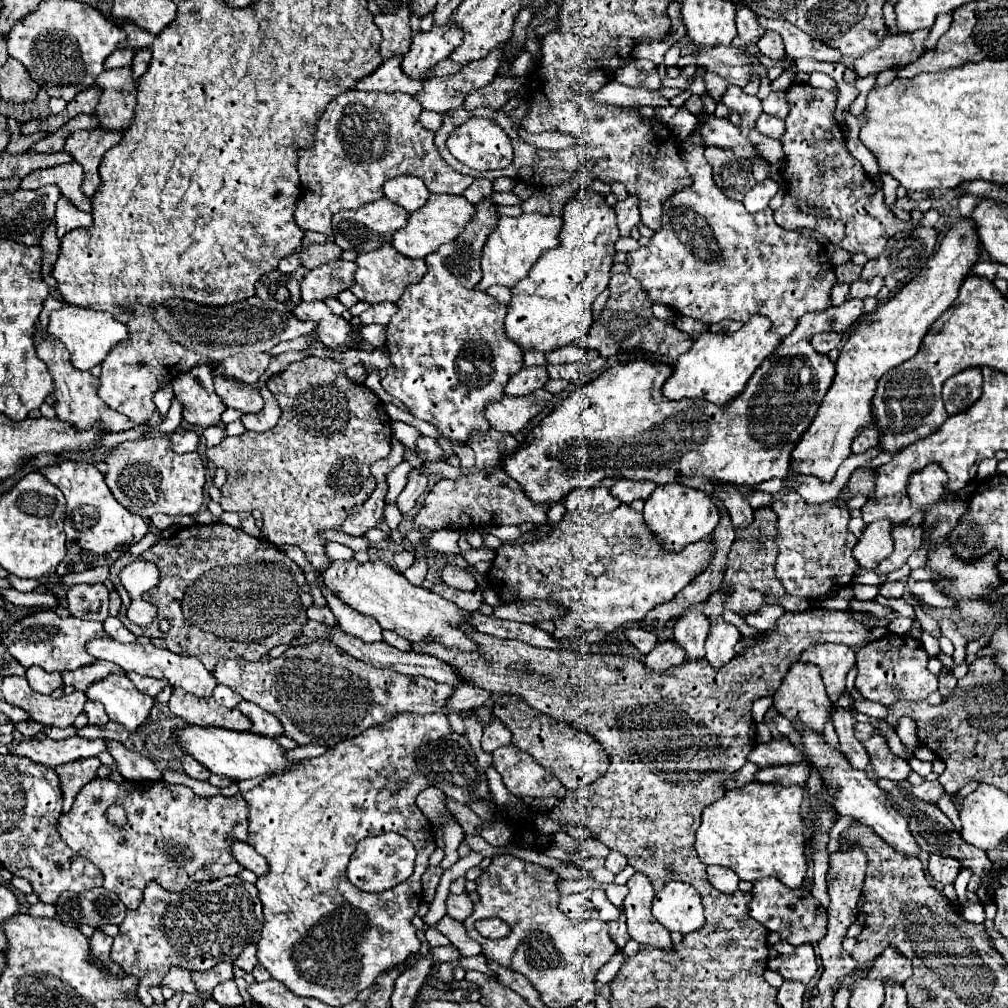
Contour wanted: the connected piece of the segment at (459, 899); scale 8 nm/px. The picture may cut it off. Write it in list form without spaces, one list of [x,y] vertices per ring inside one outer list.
[[[462,893],[462,895],[448,895],[448,901],[446,901],[446,907],[448,907],[448,915],[456,921],[464,921],[472,915],[474,911],[474,903],[472,899],[468,897],[468,893]]]

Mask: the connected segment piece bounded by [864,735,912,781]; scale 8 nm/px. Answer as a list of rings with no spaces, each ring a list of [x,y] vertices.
[[[878,735],[870,737],[868,741],[864,741],[864,747],[870,753],[870,763],[874,765],[874,771],[878,777],[886,777],[892,781],[904,781],[912,773],[910,765],[904,759],[894,757],[890,753],[884,737],[878,737]]]

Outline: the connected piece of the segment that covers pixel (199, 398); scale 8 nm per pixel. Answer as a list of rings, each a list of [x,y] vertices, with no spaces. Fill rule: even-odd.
[[[198,365],[194,371],[180,375],[172,381],[174,395],[184,407],[184,421],[202,429],[218,425],[220,415],[226,409],[226,405],[218,401],[218,395],[214,391],[212,373],[214,371],[210,367]]]

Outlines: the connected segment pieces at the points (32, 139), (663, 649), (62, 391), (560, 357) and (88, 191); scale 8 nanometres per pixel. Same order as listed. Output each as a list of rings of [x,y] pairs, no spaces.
[[[10,119],[8,121],[8,129],[10,129],[10,143],[6,147],[6,151],[12,151],[12,153],[22,153],[26,149],[30,149],[36,141],[40,141],[42,137],[50,135],[46,131],[40,131],[40,133],[34,133],[34,135],[22,135],[22,123],[16,121],[16,119]]]
[[[660,643],[654,647],[654,651],[644,659],[646,669],[654,673],[666,673],[670,667],[678,665],[674,661],[682,661],[682,649],[676,643]]]
[[[44,337],[44,341],[40,343],[40,347],[36,349],[38,357],[48,365],[50,369],[50,375],[54,379],[54,391],[52,391],[52,407],[56,409],[56,415],[58,419],[62,421],[70,421],[74,423],[76,427],[90,427],[90,423],[104,423],[108,431],[126,431],[126,429],[132,429],[136,427],[134,421],[126,419],[122,413],[116,413],[114,409],[106,407],[106,403],[98,397],[98,377],[94,377],[90,371],[74,371],[74,367],[70,367],[70,361],[68,361],[68,355],[66,351],[62,351],[62,347],[58,347],[58,343],[50,343],[48,337]]]
[[[566,345],[558,351],[550,351],[546,353],[546,359],[548,363],[552,365],[566,365],[566,363],[576,363],[576,361],[582,361],[586,357],[586,351],[582,347],[576,347],[576,345]]]
[[[102,127],[90,131],[76,131],[66,139],[66,151],[84,167],[82,191],[86,197],[92,197],[98,189],[98,165],[102,155],[120,143],[122,131],[106,131]]]

